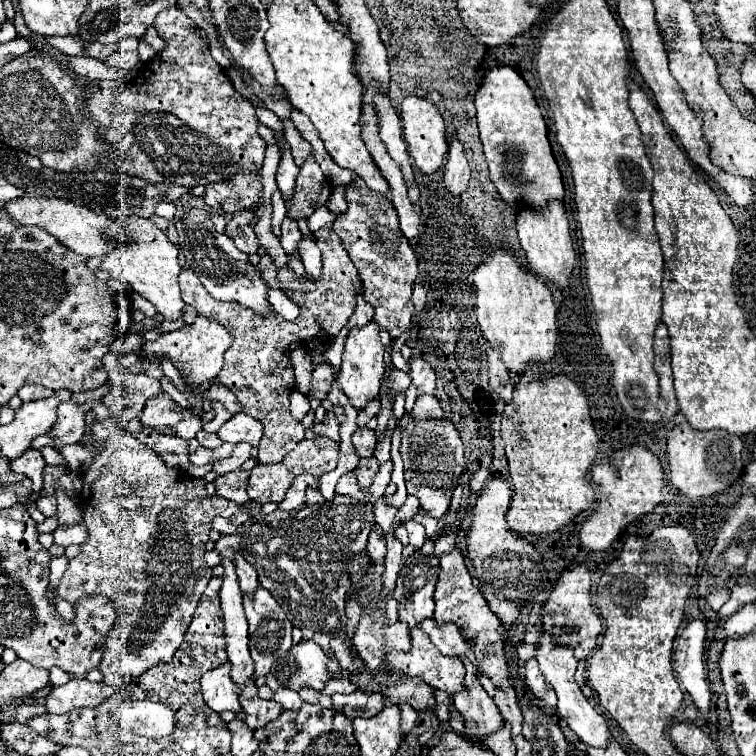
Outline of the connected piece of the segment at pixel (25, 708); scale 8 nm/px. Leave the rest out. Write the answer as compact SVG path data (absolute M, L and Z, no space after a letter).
M19 704L17 708L17 714L15 714L15 718L19 720L19 722L27 722L29 718L33 718L35 714L39 714L39 710L41 710L41 714L45 714L47 712L47 708L45 706L41 706L41 704Z

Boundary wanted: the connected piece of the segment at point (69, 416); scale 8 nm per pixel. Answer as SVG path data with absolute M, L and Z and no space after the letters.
M67 400L65 404L59 404L57 424L51 430L51 436L57 438L57 446L79 442L83 432L85 432L83 404L77 404L73 400Z

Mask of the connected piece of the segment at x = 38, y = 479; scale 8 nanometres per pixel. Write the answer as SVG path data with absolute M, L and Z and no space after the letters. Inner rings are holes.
M29 448L23 456L11 460L11 470L17 474L25 474L27 478L31 478L33 482L33 490L39 494L43 488L43 468L45 468L45 460L41 456L39 450Z

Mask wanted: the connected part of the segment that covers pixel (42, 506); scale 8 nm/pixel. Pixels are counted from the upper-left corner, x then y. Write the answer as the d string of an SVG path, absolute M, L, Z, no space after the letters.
M39 494L39 498L37 498L37 508L39 508L45 516L55 514L55 510L57 510L57 500L55 500L55 496L53 496L53 494Z

